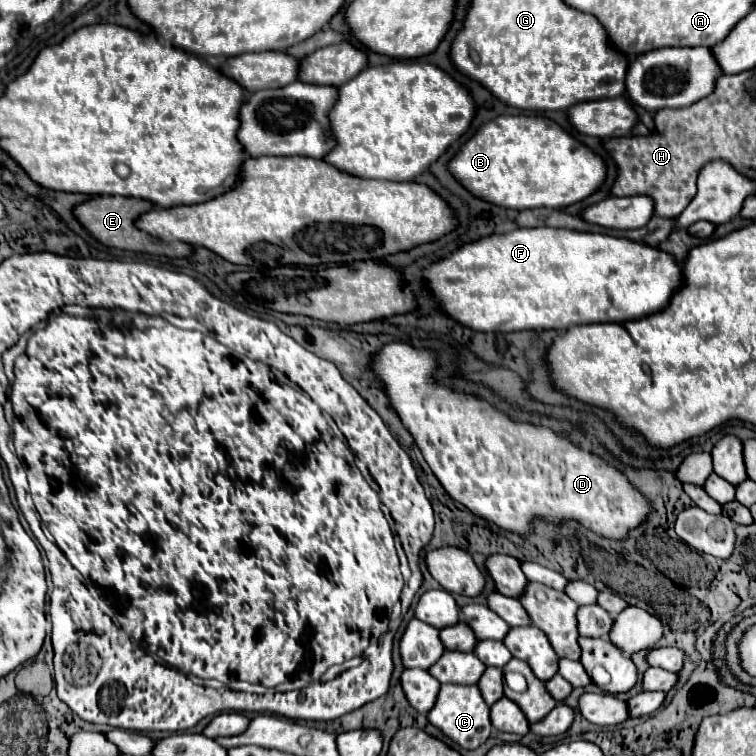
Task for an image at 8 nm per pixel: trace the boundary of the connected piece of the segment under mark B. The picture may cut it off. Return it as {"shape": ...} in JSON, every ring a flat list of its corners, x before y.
{"shape":[[501,115,493,121,487,121,479,131,461,145,459,153,449,161,449,173,475,197,481,201,505,207,505,209,561,209,583,201,591,193,599,189,605,181,607,169,599,155,595,155,589,147,571,137,565,129,561,129,555,121,545,117,525,117,525,115]]}

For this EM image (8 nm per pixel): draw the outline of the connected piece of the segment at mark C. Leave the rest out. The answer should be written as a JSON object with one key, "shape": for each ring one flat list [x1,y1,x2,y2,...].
{"shape":[[441,685,433,709,427,711,427,721,463,749,477,749,491,735,489,705,479,695,477,685]]}

